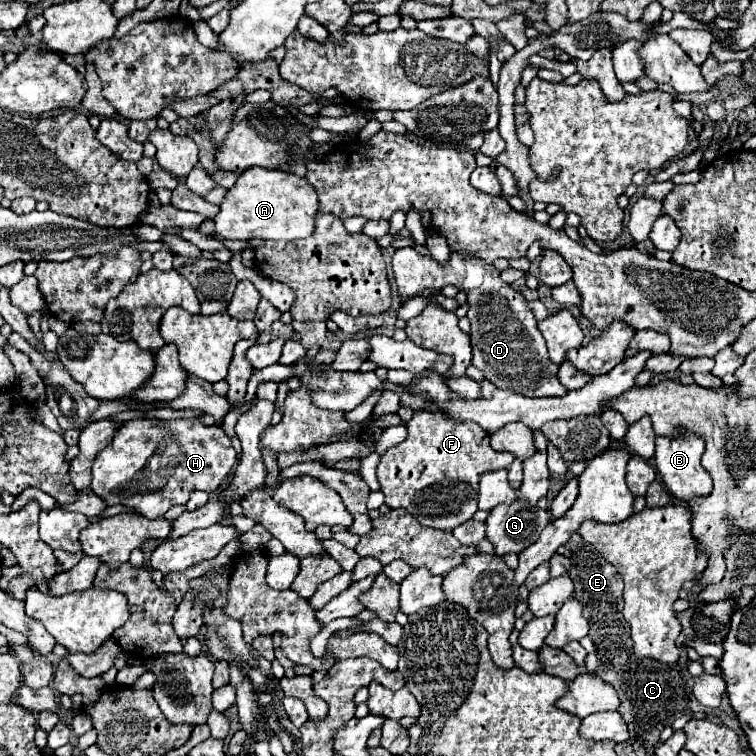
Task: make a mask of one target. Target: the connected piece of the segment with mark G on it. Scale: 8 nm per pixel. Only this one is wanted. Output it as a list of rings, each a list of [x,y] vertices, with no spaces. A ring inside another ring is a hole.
[[[516,499],[510,505],[494,507],[486,519],[486,537],[494,543],[496,555],[520,553],[538,541],[542,529],[550,523],[550,513]]]

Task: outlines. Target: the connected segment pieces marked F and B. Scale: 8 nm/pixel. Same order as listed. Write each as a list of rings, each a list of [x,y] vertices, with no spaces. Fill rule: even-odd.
[[[416,411],[414,417],[408,421],[408,437],[396,445],[396,447],[390,447],[382,457],[380,457],[380,463],[378,463],[378,469],[376,469],[376,475],[378,475],[378,483],[380,483],[380,491],[386,495],[386,505],[390,509],[406,509],[420,525],[424,527],[434,527],[434,529],[444,529],[444,531],[454,531],[458,525],[466,523],[468,519],[472,519],[472,515],[478,511],[478,483],[480,483],[480,477],[486,473],[486,471],[494,471],[494,469],[502,469],[502,467],[508,467],[510,463],[514,461],[514,455],[512,453],[498,453],[490,447],[490,437],[486,431],[482,431],[476,423],[470,423],[470,421],[454,421],[454,419],[448,419],[444,415],[440,415],[438,411]]]
[[[680,429],[682,433],[678,437],[656,437],[656,467],[662,475],[662,481],[666,489],[680,501],[690,501],[698,495],[710,495],[712,493],[712,477],[706,473],[706,469],[700,465],[700,457],[704,453],[704,439],[692,435],[690,431]]]

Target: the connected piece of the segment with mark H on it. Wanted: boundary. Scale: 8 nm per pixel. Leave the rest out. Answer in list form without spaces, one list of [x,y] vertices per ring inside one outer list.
[[[132,419],[120,425],[114,441],[102,449],[92,465],[92,485],[90,489],[104,499],[108,505],[128,505],[138,509],[148,519],[164,517],[166,511],[174,505],[186,505],[192,491],[212,493],[222,485],[224,477],[232,471],[236,463],[236,451],[232,447],[230,437],[222,431],[222,427],[208,427],[200,419]]]

